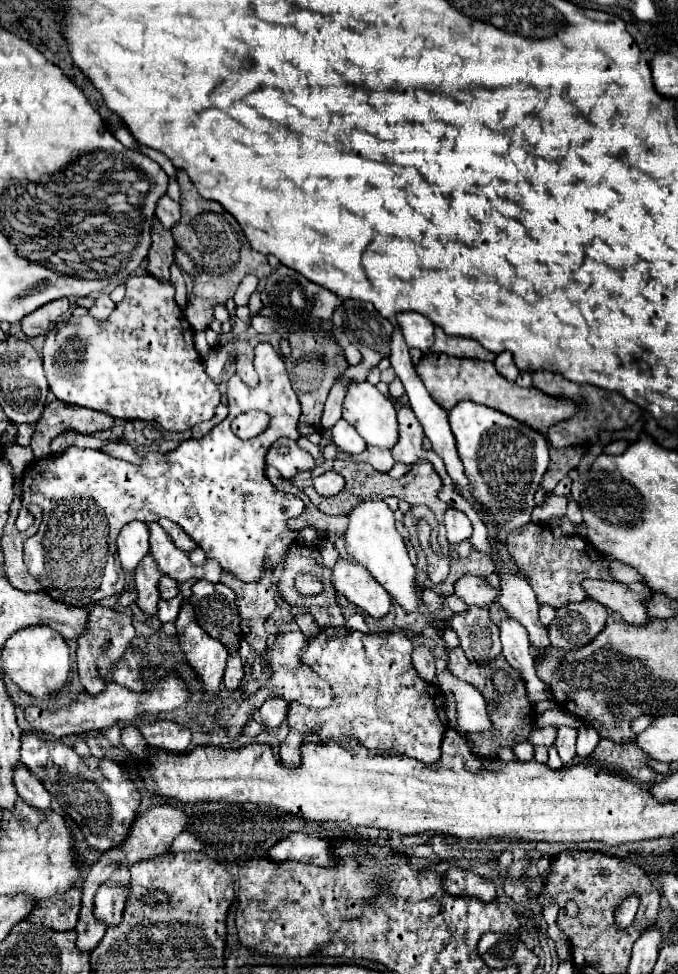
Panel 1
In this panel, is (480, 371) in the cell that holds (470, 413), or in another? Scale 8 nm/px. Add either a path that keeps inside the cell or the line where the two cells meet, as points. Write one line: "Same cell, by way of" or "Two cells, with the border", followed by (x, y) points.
Two cells, with the border (448, 411), (451, 411), (458, 403), (470, 400), (474, 403), (484, 404), (489, 406), (489, 408), (499, 410), (499, 412), (507, 413), (524, 424)

